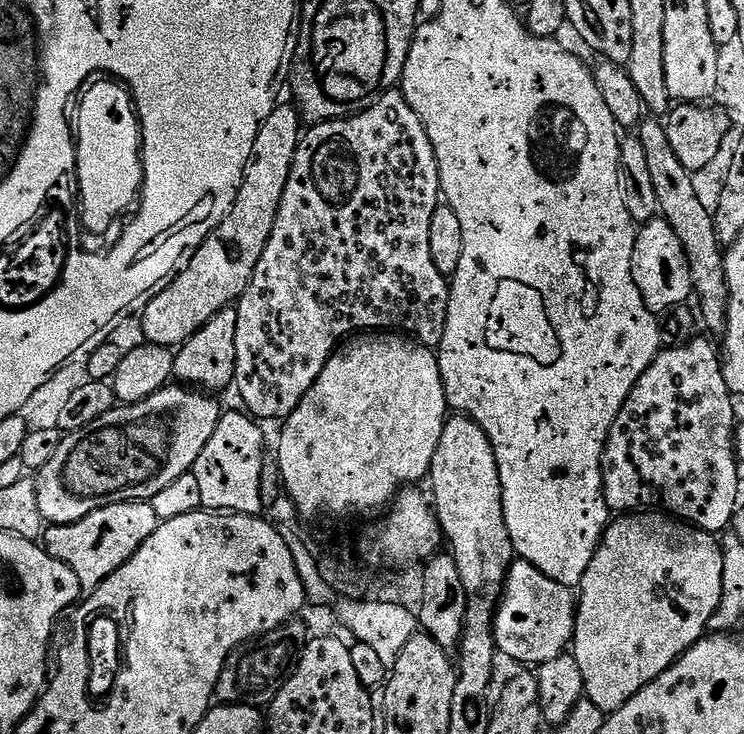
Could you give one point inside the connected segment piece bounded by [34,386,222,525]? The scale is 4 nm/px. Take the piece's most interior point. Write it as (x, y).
(134, 450)

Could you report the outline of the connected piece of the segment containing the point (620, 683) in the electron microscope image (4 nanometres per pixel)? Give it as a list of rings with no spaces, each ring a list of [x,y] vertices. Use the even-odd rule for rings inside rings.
[[[641,510],[631,514],[620,514],[609,523],[600,545],[596,547],[594,558],[578,586],[578,603],[576,605],[576,632],[572,636],[570,645],[571,655],[578,662],[578,670],[582,670],[584,683],[584,696],[594,704],[602,713],[616,712],[638,690],[642,690],[650,682],[654,682],[663,672],[692,649],[694,645],[703,640],[712,623],[712,616],[720,608],[722,602],[722,570],[724,569],[724,549],[721,541],[713,533],[703,532],[695,524],[689,524],[679,518],[673,518],[659,510]]]

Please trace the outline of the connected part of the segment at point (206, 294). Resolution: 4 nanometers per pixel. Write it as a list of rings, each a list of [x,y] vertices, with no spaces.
[[[277,106],[270,118],[262,122],[234,206],[206,242],[202,242],[194,258],[190,258],[190,266],[186,266],[186,270],[144,308],[143,339],[147,343],[175,349],[202,330],[210,318],[235,305],[244,295],[262,258],[262,250],[266,250],[266,242],[270,242],[301,139],[302,117],[295,107]]]

